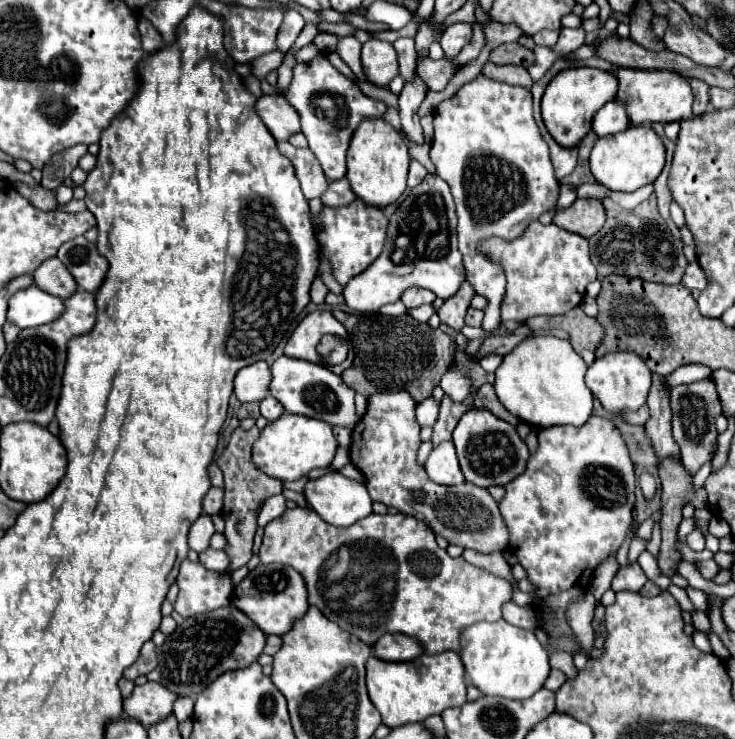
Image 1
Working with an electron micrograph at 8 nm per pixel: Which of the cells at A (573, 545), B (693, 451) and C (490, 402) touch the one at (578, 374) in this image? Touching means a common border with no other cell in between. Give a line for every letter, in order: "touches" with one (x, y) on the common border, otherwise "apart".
A: touches (565, 424)
B: apart
C: touches (502, 404)

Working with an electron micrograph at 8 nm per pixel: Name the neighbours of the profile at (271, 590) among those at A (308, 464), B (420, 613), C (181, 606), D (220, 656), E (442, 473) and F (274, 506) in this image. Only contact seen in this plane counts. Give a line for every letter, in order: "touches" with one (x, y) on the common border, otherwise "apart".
A: apart
B: touches (297, 571)
C: touches (232, 594)
D: touches (250, 618)
E: apart
F: apart

